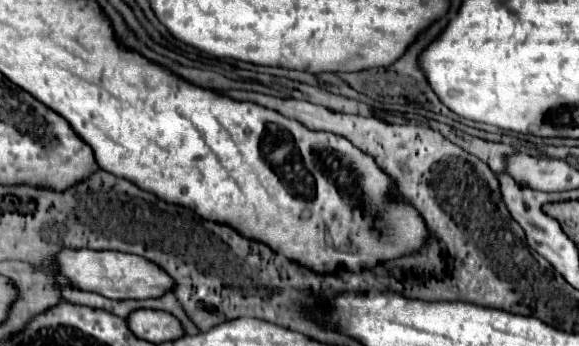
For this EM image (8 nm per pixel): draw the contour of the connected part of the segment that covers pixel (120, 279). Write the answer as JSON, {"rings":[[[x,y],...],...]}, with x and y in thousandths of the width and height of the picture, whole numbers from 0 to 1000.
{"rings":[[[105,723],[98,734],[98,786],[112,792],[126,827],[150,838],[150,844],[168,844],[181,861],[192,867],[254,867],[254,861],[278,861],[288,844],[299,838],[302,815],[299,803],[268,757],[233,740],[233,734],[212,734],[199,723],[178,723],[178,728],[161,728],[161,723]]]}

